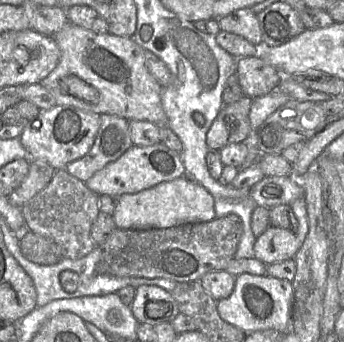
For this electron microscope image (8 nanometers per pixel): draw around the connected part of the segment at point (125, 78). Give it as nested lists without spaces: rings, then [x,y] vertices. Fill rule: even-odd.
[[[69,23],[53,38],[60,49],[60,61],[41,84],[54,97],[56,106],[71,106],[97,114],[110,114],[128,121],[148,121],[159,128],[168,125],[162,106],[163,87],[150,74],[145,65],[145,49],[132,38],[111,33],[96,33]],[[67,77],[79,77],[100,93],[97,103],[85,101],[67,92],[64,83]]]

